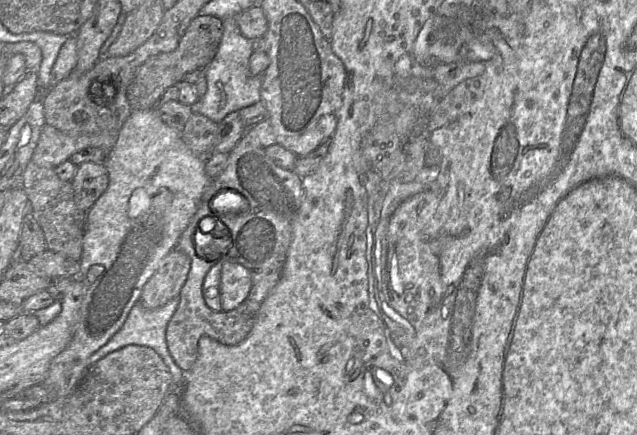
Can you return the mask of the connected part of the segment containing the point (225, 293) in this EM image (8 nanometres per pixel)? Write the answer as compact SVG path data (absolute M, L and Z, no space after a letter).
M233 262L222 264L219 284L222 311L237 308L246 299L250 288L250 274L245 267Z

